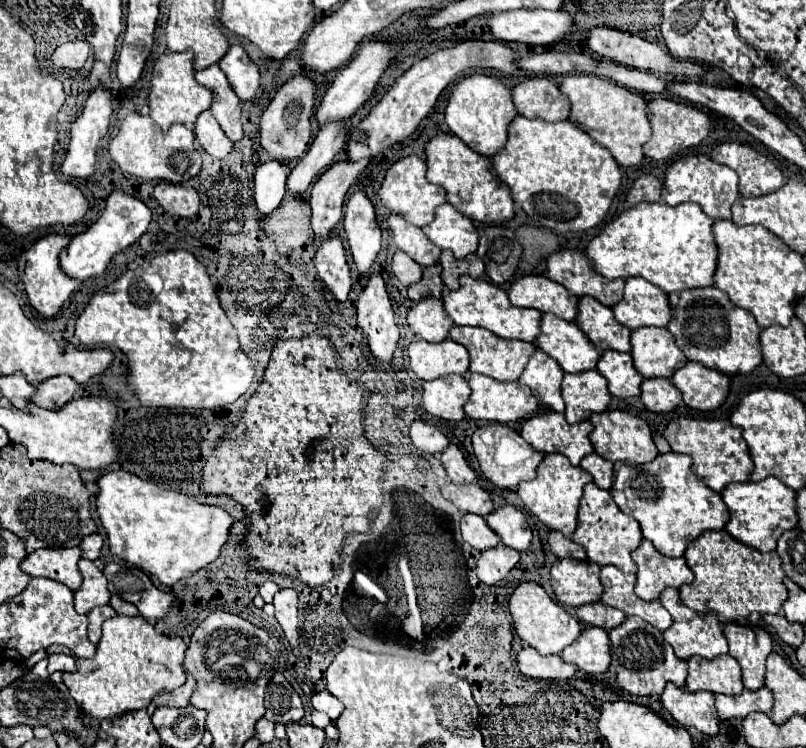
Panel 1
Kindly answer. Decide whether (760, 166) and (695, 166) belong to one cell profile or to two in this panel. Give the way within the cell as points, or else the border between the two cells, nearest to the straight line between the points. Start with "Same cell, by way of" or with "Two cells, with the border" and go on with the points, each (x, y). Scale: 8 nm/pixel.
Two cells, with the border (707, 153), (709, 158), (712, 159), (712, 161), (728, 166), (730, 167), (730, 169), (733, 169), (738, 174), (739, 196)

